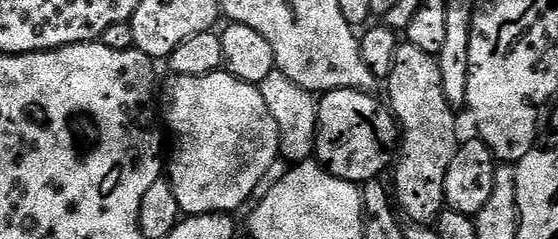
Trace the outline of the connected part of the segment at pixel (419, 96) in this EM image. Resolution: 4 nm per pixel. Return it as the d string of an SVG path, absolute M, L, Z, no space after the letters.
M408 42L399 43L396 58L392 62L392 70L385 81L386 92L390 95L388 107L394 113L394 119L400 125L400 159L397 161L398 173L394 176L393 187L396 189L396 200L401 211L410 215L414 222L434 222L446 208L446 191L444 182L448 168L452 166L454 155L458 153L458 120L455 109L450 107L444 92L444 78L440 76L438 57L426 54L420 46L412 46Z

